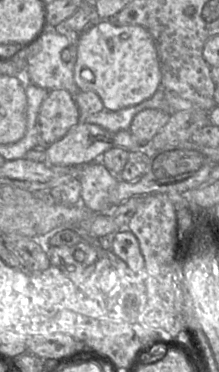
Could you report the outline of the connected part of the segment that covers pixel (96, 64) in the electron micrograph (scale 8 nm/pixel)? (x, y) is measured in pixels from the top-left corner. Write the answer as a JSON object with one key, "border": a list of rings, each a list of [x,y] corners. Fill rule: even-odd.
{"border":[[[102,21],[79,34],[74,79],[81,91],[94,91],[101,98],[104,108],[117,111],[135,106],[151,98],[161,88],[161,70],[157,49],[151,34],[142,26],[116,26]]]}

